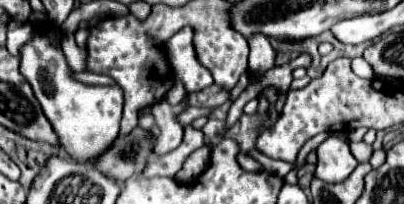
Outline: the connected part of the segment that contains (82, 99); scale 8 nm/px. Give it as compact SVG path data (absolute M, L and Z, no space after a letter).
M41 25L35 27L33 37L21 45L21 75L31 85L37 101L43 107L43 113L49 117L55 133L59 135L61 147L75 159L75 161L91 161L119 135L121 111L123 111L123 93L119 85L99 87L99 85L85 85L73 79L73 73L67 65L63 49L59 49L49 33Z

